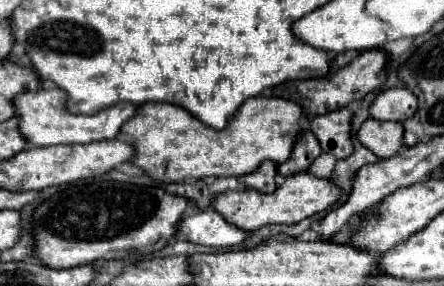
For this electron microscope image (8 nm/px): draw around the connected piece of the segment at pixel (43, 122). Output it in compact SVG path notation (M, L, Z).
M60 88L54 90L38 90L20 94L16 104L16 116L20 116L20 130L32 146L54 146L54 144L90 144L96 140L116 138L122 124L134 118L138 106L132 102L118 102L110 110L102 110L92 116L72 114L66 110L66 92Z

